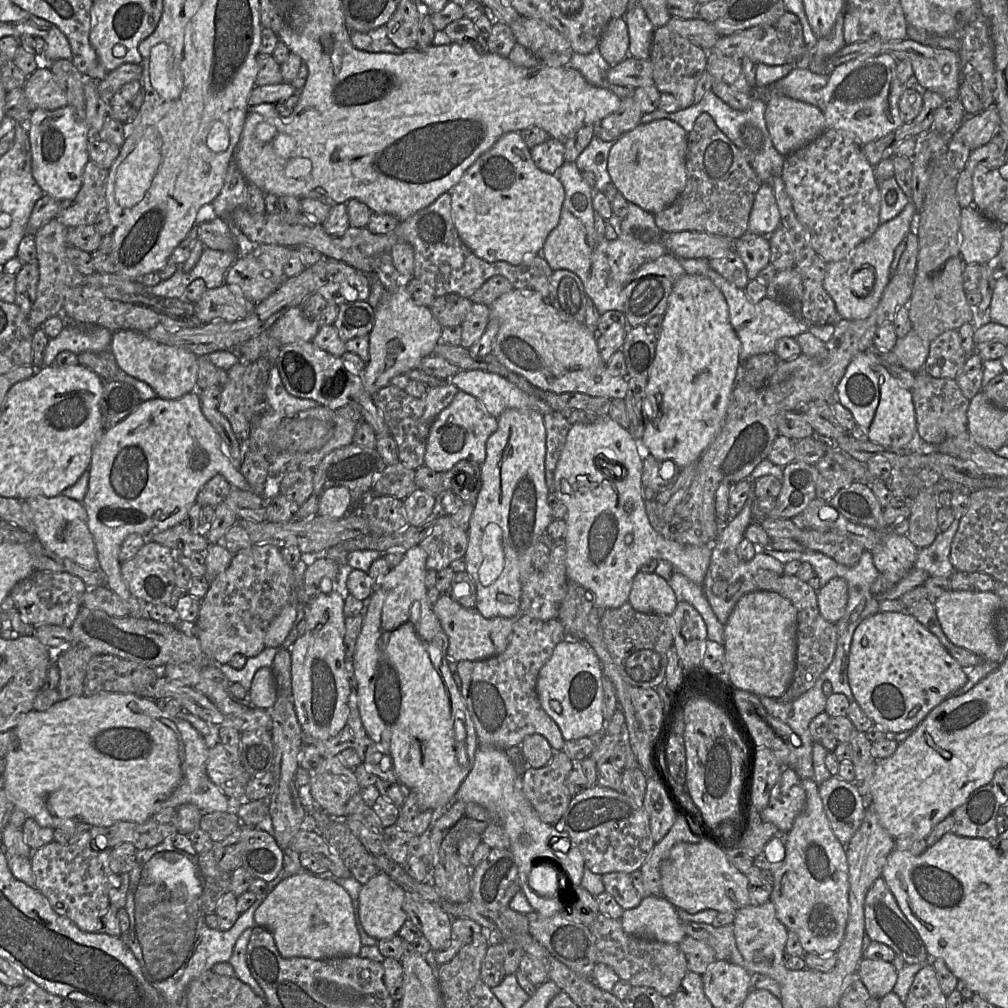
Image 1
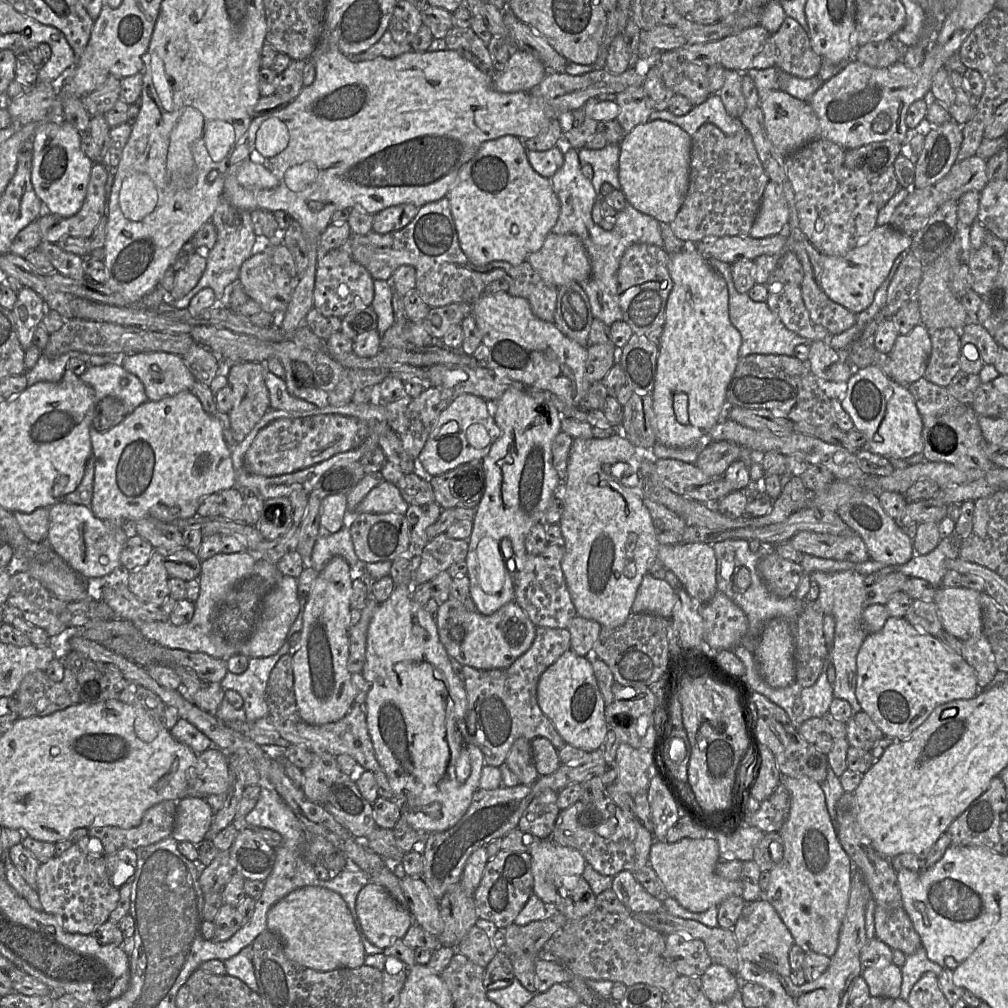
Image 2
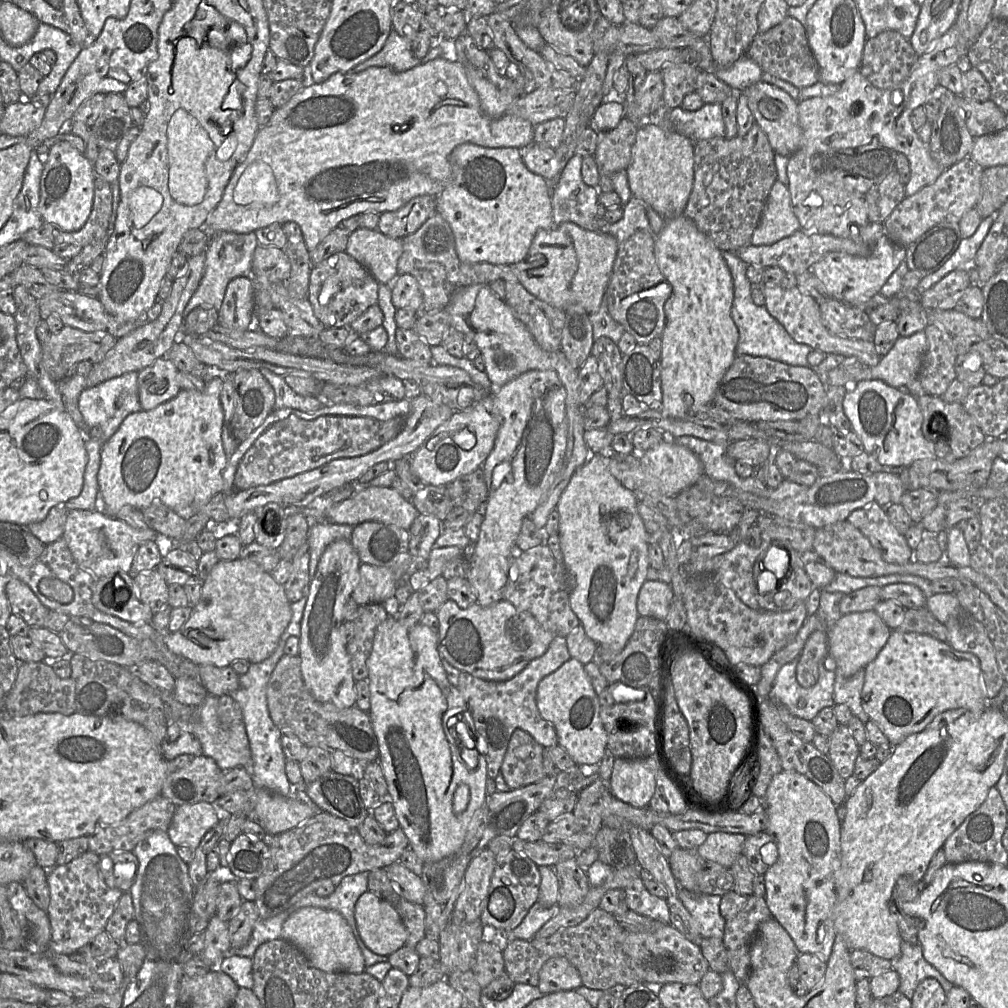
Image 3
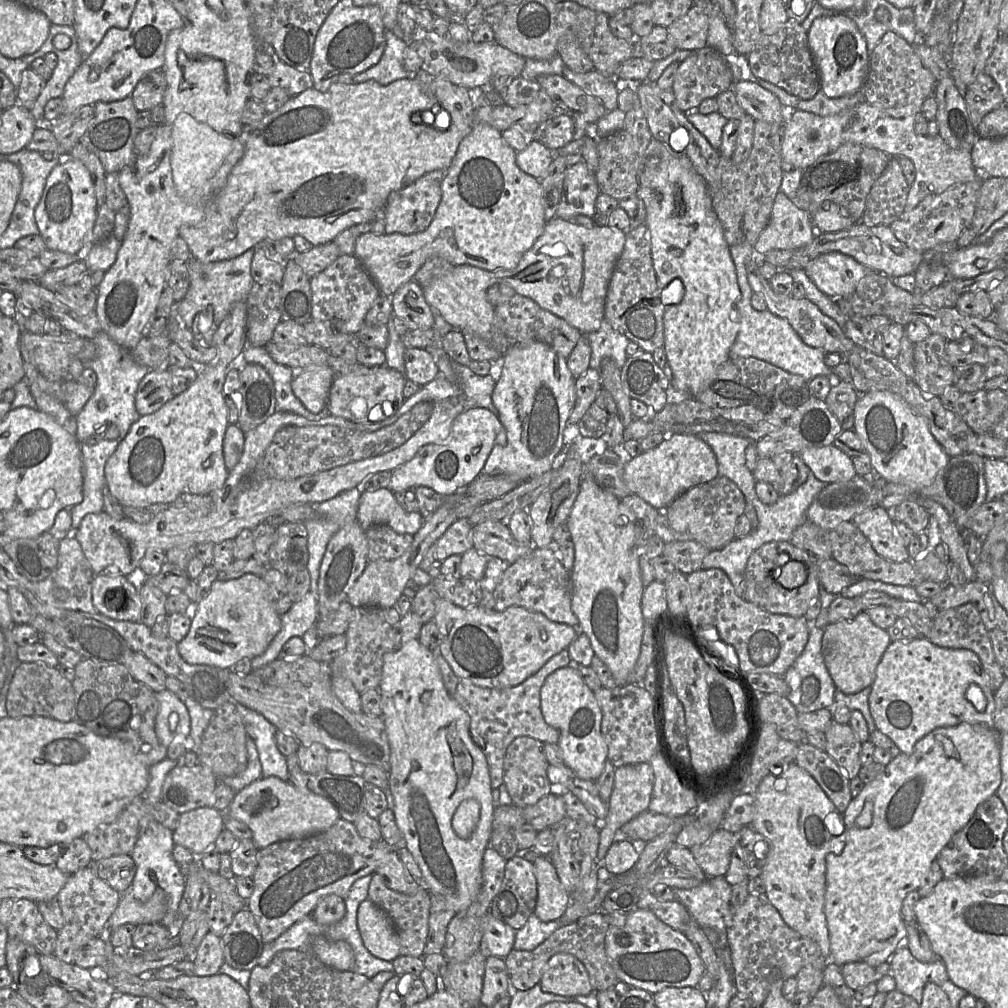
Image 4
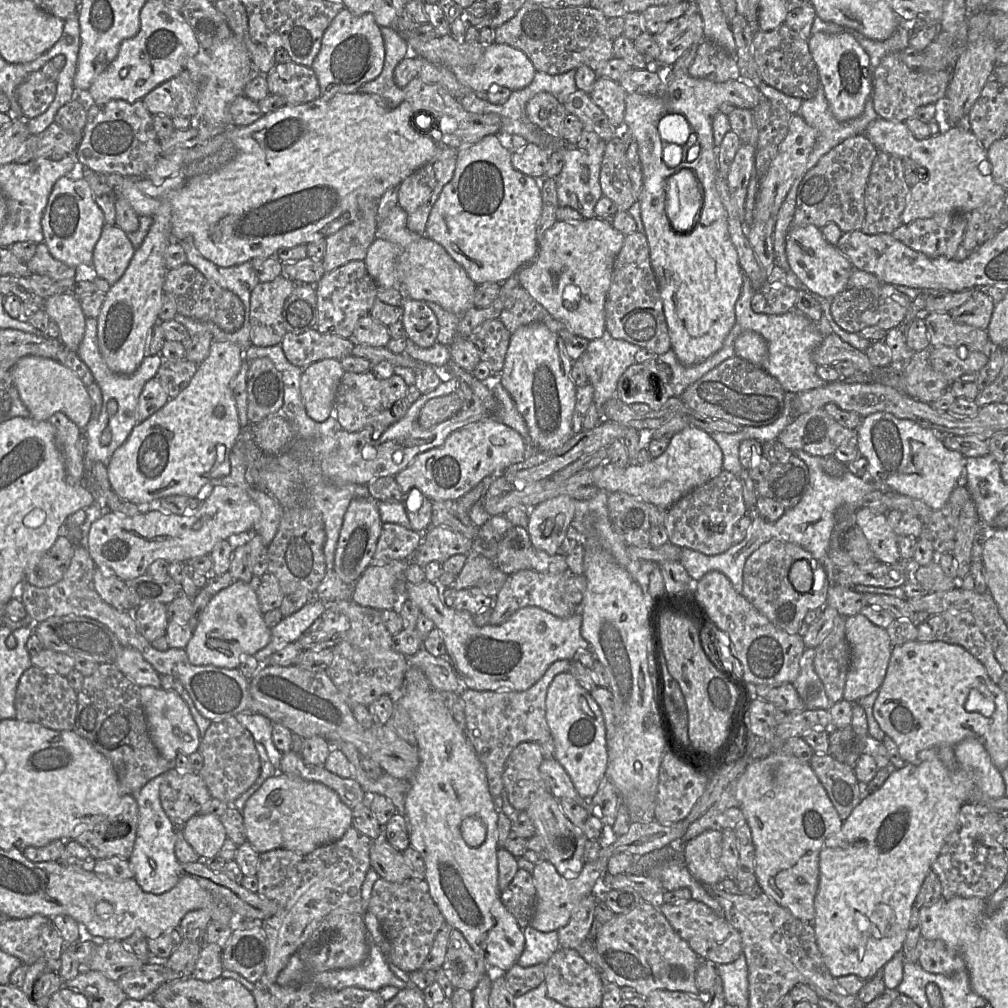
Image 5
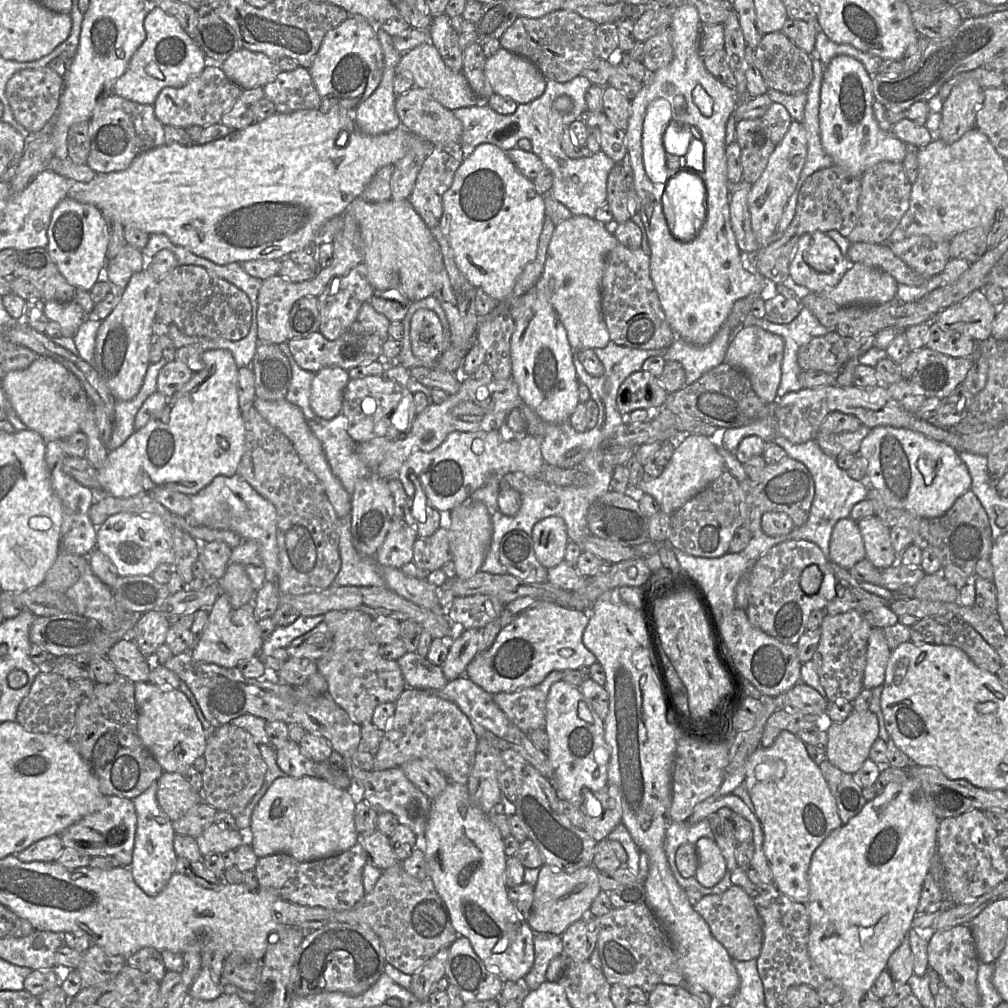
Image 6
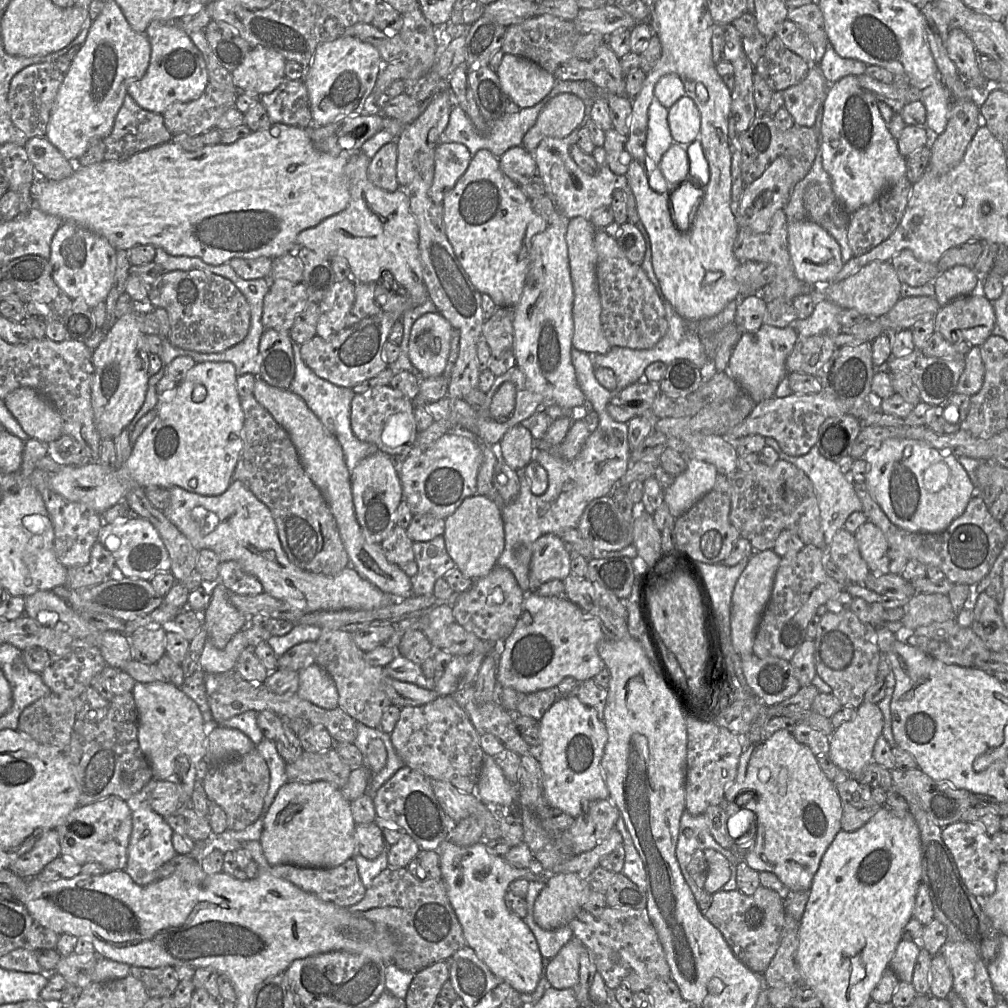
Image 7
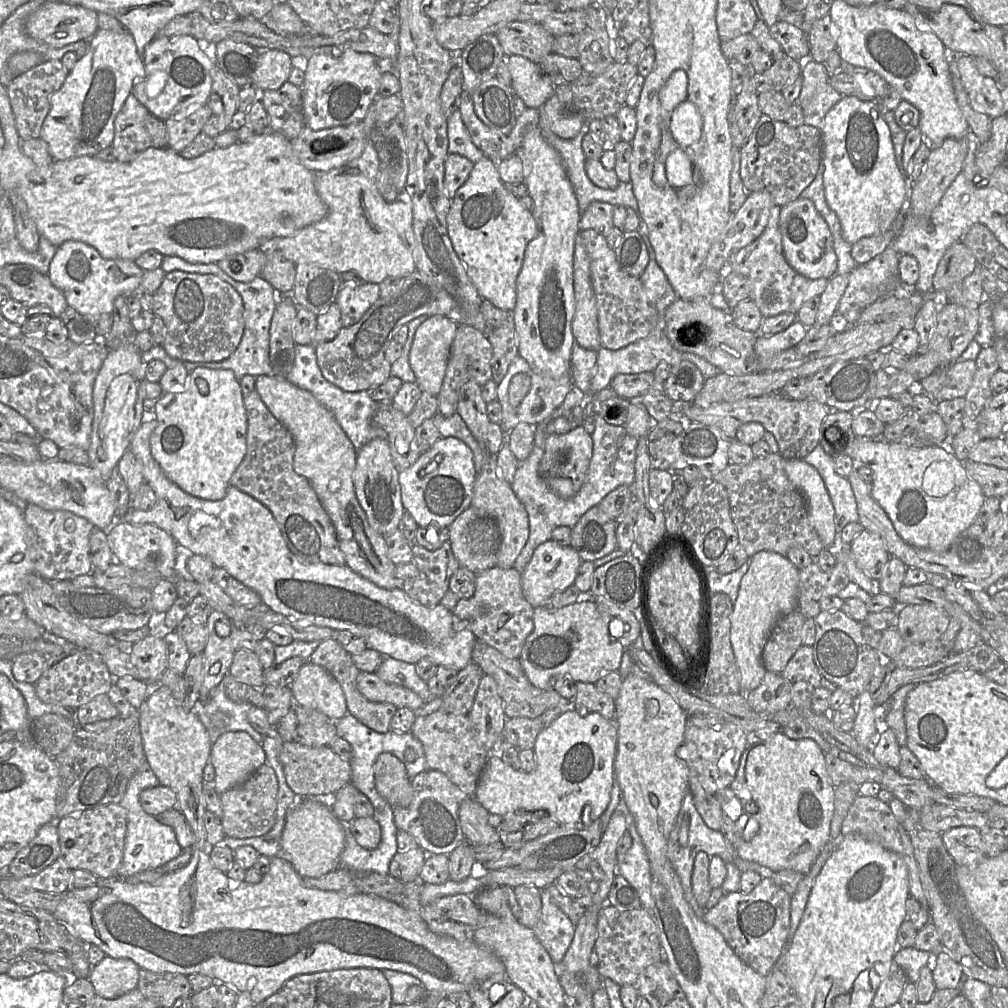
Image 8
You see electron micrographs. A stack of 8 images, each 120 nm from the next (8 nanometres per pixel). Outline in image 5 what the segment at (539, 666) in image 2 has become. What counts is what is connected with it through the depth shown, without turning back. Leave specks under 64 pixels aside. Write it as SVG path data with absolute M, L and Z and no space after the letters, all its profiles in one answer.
M569 660L555 661L544 675L525 691L477 691L468 688L460 691L465 706L466 736L485 768L493 798L500 796L504 789L502 775L512 750L522 742L542 743L552 738L545 717L547 690L554 677L568 672L569 667Z

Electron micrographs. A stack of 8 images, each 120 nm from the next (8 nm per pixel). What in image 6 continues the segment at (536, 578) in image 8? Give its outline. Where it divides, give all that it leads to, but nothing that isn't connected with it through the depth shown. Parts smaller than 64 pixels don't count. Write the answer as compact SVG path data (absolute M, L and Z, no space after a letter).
M551 516L537 522L531 538L535 555L546 569L553 568L565 560L565 550L570 539L561 517Z

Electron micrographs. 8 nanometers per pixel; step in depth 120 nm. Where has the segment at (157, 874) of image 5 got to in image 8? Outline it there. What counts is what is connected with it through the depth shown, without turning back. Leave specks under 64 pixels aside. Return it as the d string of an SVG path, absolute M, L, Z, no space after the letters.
M145 760L142 768L130 780L125 794L119 803L127 812L127 832L123 857L117 870L117 876L120 878L128 878L148 869L162 867L178 857L182 852L182 848L176 840L174 829L161 824L154 816L147 814L140 804L141 792L158 785L160 785L158 778Z

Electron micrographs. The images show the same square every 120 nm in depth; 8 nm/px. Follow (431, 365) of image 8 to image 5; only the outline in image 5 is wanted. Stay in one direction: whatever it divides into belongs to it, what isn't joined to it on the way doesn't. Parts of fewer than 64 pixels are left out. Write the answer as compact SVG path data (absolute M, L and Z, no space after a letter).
M403 295L403 315L401 317L406 336L414 344L429 348L437 342L438 320L425 301L414 300Z

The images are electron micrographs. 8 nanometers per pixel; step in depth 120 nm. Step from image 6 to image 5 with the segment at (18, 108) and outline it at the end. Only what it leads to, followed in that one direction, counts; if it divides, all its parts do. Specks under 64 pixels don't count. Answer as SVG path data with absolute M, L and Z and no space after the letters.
M41 70L32 72L17 89L23 114L29 119L43 114L55 99L56 92L56 81L48 79Z

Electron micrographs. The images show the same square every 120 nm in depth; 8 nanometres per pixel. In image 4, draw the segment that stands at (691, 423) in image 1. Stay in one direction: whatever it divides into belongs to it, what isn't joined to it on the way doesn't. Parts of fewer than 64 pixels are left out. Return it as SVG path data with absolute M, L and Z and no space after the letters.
M671 156L657 159L657 162L653 163L653 168L647 169L642 175L640 174L640 186L636 195L638 196L638 199L642 199L645 206L645 225L649 229L651 236L652 263L662 297L665 295L662 291L667 289L670 283L675 279L680 280L683 286L681 301L677 304L671 303L669 306L665 306L664 311L663 349L667 357L668 366L671 370L670 384L680 393L687 393L690 397L696 397L697 394L703 390L703 385L707 384L707 381L717 372L717 370L729 360L729 352L740 329L738 304L741 299L741 291L737 281L735 265L731 257L730 246L725 240L722 225L713 209L710 189L704 178L694 170L692 163L687 156Z

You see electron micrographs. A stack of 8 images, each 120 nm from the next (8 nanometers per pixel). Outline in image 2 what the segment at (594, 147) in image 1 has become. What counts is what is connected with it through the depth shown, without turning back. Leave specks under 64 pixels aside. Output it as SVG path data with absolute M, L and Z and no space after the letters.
M608 144L603 149L591 150L582 148L578 150L580 165L591 165L594 176L592 184L598 201L605 199L601 187L602 184L611 184L615 190L621 190L619 182L619 154L620 147L618 144Z

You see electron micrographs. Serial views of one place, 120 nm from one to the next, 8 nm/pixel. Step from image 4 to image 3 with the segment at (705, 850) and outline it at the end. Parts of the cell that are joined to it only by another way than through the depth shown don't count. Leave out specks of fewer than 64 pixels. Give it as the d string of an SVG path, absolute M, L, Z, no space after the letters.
M709 833L696 852L706 862L711 861L731 868L738 856L742 854L745 840L746 835L738 833Z

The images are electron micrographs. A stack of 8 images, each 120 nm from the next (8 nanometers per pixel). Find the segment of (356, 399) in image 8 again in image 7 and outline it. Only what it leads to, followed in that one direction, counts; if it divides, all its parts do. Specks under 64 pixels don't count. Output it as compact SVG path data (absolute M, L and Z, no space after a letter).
M294 341L292 343L292 349L295 362L295 375L289 390L299 395L309 409L319 418L325 428L335 436L342 447L346 466L352 473L362 459L379 451L375 444L359 440L351 429L351 402L356 393L352 388L337 386L317 376L302 359L300 345Z

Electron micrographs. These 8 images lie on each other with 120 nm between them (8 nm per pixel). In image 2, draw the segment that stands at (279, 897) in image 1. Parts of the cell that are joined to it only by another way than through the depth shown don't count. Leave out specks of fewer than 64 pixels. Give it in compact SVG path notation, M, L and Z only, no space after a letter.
M320 886L296 889L267 913L267 930L281 940L286 957L319 972L364 965L365 950L347 904L337 892Z

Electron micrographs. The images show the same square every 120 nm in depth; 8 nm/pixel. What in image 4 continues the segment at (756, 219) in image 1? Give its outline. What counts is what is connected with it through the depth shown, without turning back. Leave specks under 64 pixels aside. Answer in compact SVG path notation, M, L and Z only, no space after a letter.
M781 190L777 193L771 218L754 245L757 255L771 250L797 249L810 244L818 233L811 217Z

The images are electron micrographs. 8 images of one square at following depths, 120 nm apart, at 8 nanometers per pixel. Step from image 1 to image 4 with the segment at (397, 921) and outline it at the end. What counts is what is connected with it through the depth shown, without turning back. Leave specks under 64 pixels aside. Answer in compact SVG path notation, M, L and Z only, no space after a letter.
M368 898L358 907L357 925L364 946L373 956L392 961L400 955L399 938L391 918Z

